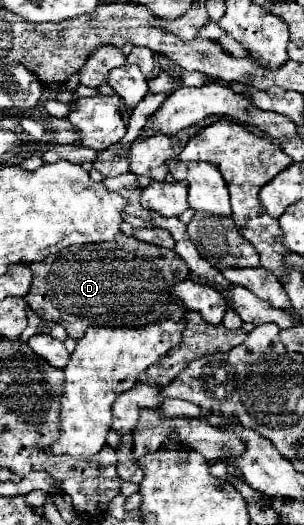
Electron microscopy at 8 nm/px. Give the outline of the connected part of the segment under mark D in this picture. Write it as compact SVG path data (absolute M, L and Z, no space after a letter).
M121 234L119 238L115 238L113 242L97 242L97 244L87 244L87 246L71 246L67 250L61 250L57 254L47 256L43 262L35 262L29 266L33 270L33 286L29 290L27 302L33 308L33 312L37 312L43 320L47 322L59 322L67 334L71 338L83 336L83 334L75 334L75 330L85 330L85 326L141 326L141 324L149 324L153 320L161 320L161 318L175 318L179 320L181 316L185 318L187 326L185 326L185 334L179 346L175 346L177 350L177 358L203 358L205 354L213 354L213 352L227 352L239 344L243 344L247 338L233 338L223 334L223 338L215 334L215 328L207 328L207 322L203 322L199 312L191 312L187 310L181 302L175 302L169 298L169 290L187 278L187 264L181 256L177 256L173 250L161 248L161 246L153 246L147 242L141 242L133 236L125 236Z

